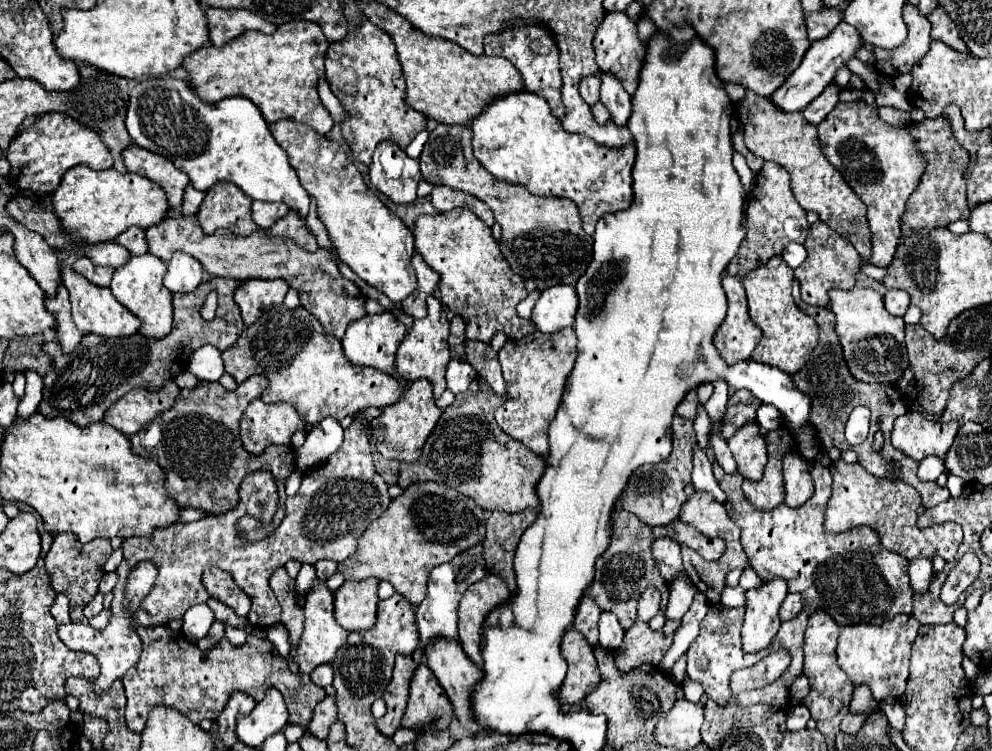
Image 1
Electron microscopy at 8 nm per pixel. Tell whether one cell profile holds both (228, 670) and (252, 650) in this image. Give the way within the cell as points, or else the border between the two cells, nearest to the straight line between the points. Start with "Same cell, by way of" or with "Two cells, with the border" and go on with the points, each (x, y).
Same cell, by way of (240, 660)

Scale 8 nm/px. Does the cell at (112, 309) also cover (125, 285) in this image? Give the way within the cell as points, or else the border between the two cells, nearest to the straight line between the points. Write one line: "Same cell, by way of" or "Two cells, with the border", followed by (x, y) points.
Two cells, with the border (109, 287), (116, 300), (140, 319), (141, 326), (138, 333)

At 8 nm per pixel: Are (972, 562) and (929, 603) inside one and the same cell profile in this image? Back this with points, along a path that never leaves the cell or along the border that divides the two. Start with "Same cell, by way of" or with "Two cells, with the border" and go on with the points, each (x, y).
Two cells, with the border (941, 592), (940, 598), (942, 599), (942, 602), (946, 604)

